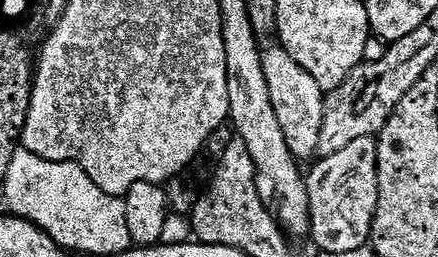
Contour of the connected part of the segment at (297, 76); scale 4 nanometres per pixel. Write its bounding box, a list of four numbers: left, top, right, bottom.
[262,45,325,161]

